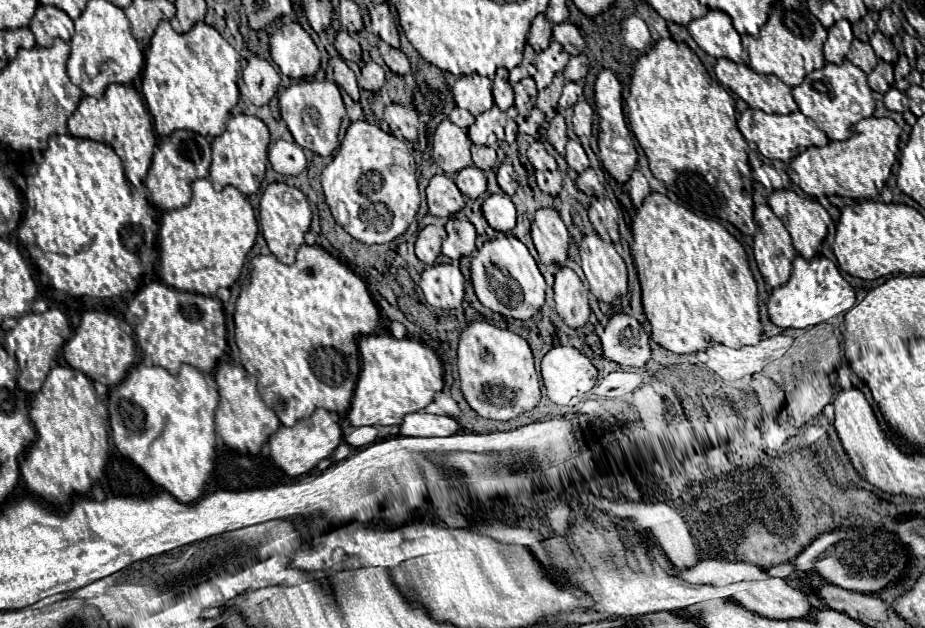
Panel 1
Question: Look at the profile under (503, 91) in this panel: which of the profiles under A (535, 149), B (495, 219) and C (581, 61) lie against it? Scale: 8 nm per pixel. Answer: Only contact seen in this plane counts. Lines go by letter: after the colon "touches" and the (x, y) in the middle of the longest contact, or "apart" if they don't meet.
A: apart
B: apart
C: apart

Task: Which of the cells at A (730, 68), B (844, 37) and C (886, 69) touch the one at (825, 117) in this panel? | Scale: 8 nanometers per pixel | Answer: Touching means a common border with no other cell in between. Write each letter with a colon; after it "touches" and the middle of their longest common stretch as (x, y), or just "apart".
A: touches (794, 100)
B: touches (836, 63)
C: touches (869, 85)

